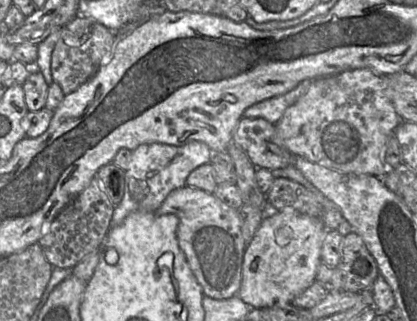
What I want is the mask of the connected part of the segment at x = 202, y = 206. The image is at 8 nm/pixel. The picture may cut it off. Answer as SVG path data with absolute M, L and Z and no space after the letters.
M183 186L171 191L155 213L174 214L178 217L178 244L204 295L216 300L237 295L242 280L244 252L248 244L242 235L239 210L224 204L213 193Z

